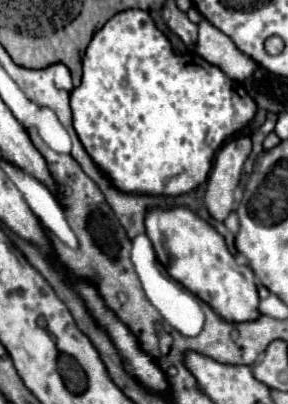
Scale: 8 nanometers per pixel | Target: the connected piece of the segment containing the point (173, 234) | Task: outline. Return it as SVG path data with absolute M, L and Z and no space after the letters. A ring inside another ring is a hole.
M172 208L166 212L148 210L146 234L154 246L158 262L166 268L166 272L192 294L196 294L200 300L210 304L210 308L222 320L258 320L260 298L254 272L234 260L234 256L226 248L224 238L208 222L204 222L188 208Z

